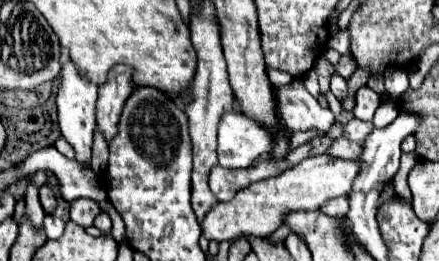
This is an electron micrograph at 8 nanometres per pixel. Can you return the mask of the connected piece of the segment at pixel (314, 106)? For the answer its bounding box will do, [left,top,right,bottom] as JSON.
[275,79,333,137]

